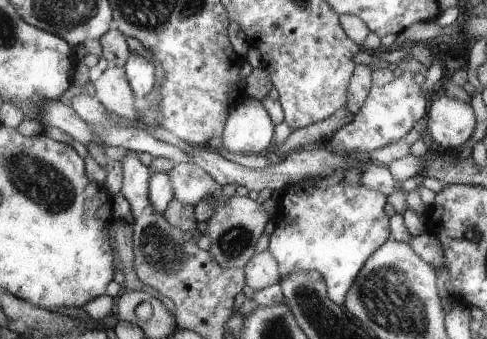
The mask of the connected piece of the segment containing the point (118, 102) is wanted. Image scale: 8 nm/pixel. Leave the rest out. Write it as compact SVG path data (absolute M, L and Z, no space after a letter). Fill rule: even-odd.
M109 66L94 82L95 95L114 115L136 122L137 100L123 66Z

